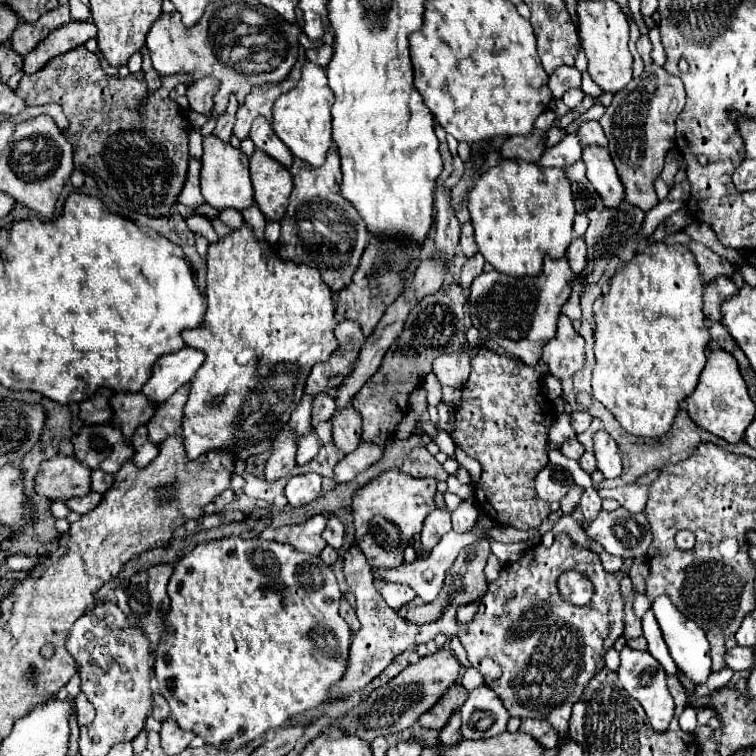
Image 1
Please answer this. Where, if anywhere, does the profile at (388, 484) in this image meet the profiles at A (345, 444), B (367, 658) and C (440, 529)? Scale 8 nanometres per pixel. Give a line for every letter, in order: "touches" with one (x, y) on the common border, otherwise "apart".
A: apart
B: touches (363, 553)
C: touches (425, 518)

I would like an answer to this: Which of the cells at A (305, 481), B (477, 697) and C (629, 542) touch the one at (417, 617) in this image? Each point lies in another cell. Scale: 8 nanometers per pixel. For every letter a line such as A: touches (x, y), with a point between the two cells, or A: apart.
A: apart
B: apart
C: apart

